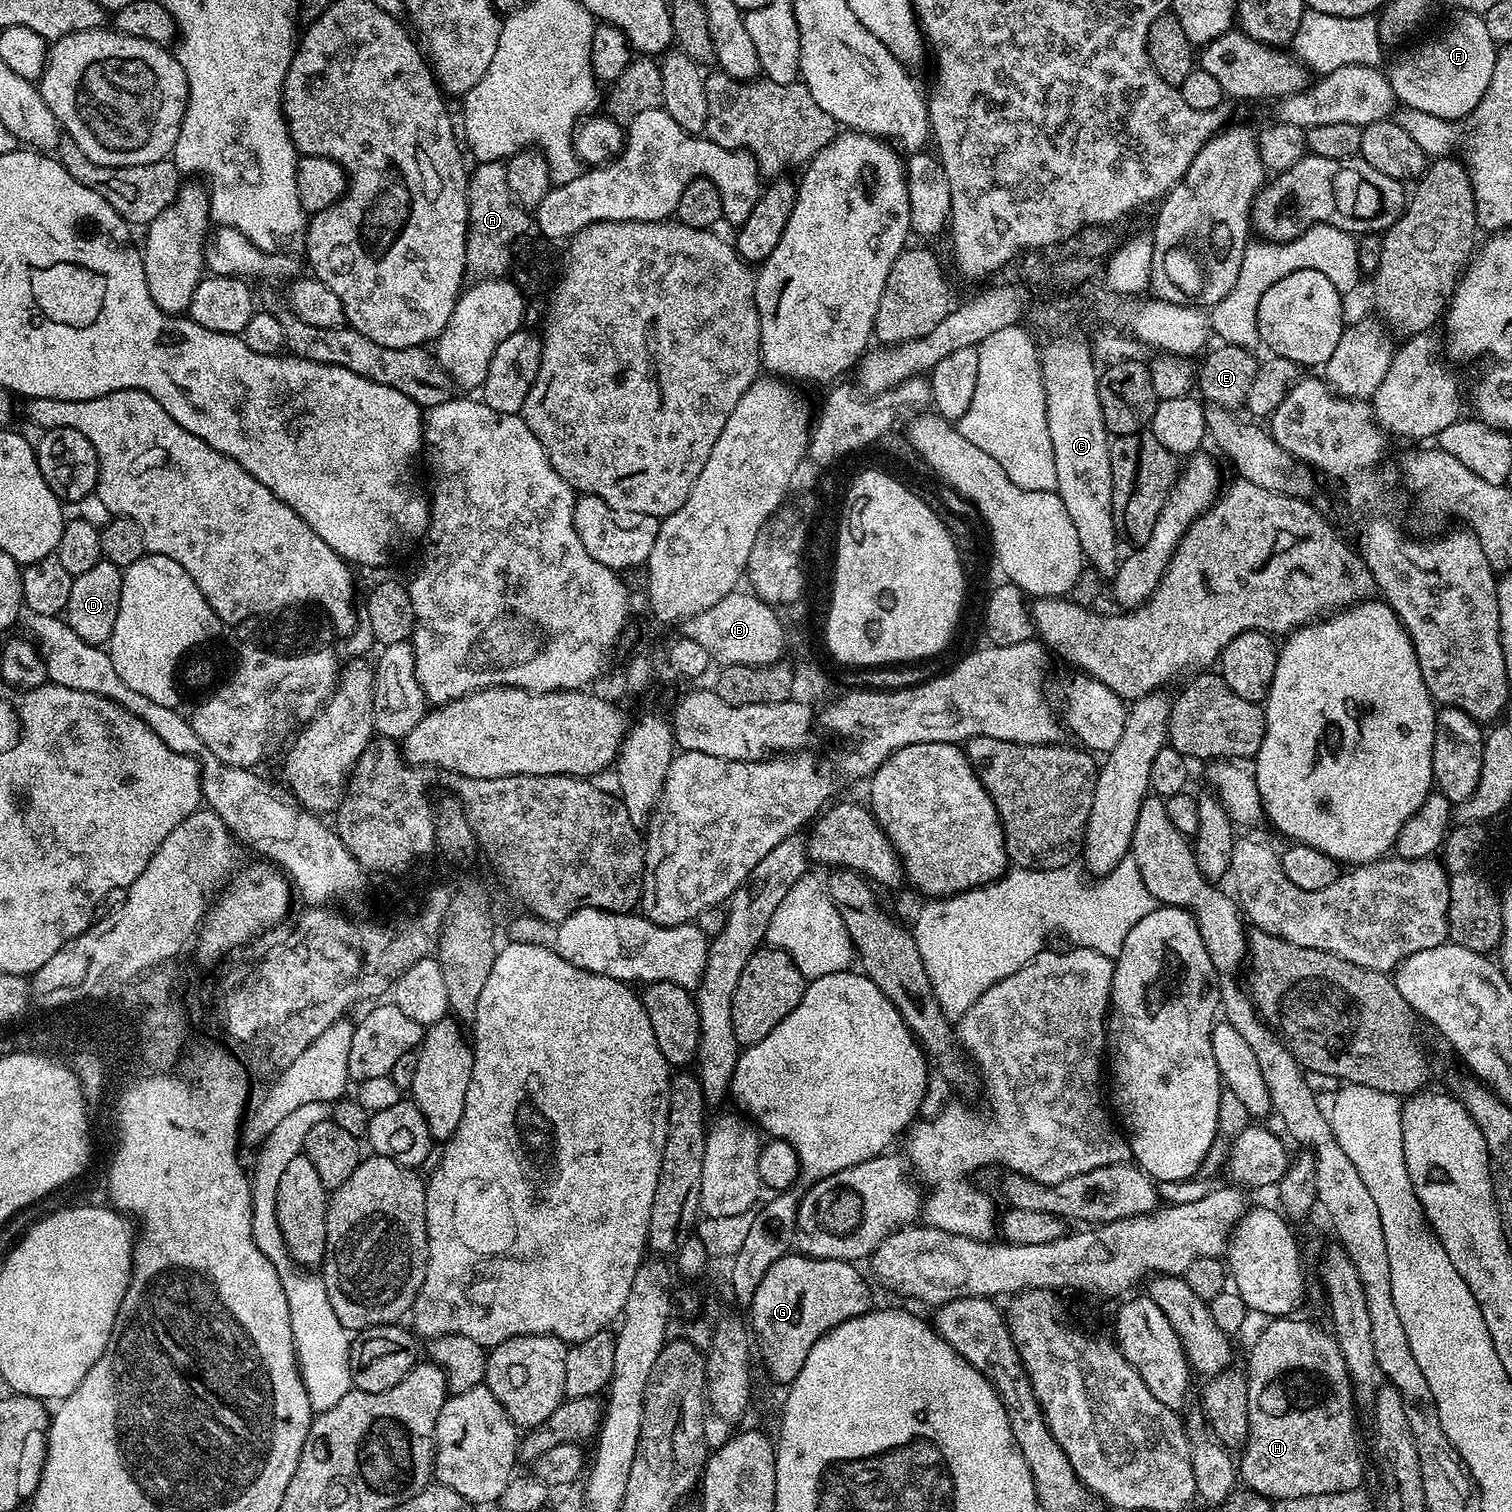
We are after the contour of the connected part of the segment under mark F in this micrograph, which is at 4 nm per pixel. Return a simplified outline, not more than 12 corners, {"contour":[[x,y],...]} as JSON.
{"contour":[[1461,11],[1386,68],[1404,108],[1460,122],[1498,45]]}

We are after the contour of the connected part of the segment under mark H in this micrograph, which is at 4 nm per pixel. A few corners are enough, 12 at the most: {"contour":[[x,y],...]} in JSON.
{"contour":[[1272,1318],[1252,1348],[1238,1476],[1275,1502],[1359,1489],[1331,1331]]}

